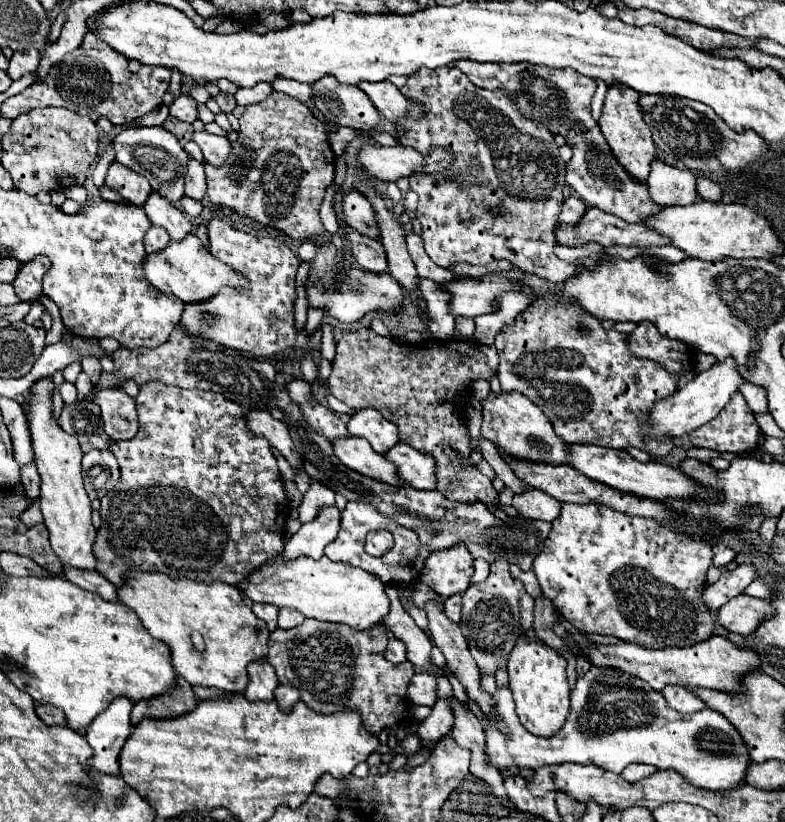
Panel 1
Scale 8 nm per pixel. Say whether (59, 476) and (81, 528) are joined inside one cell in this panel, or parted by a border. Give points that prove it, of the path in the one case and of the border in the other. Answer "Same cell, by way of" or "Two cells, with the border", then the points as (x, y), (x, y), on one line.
Same cell, by way of (78, 518)

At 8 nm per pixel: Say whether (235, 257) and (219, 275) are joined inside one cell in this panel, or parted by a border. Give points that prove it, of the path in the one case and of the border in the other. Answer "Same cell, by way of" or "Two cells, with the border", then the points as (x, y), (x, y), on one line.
Two cells, with the border (247, 286), (245, 277), (238, 275), (229, 265), (218, 261), (213, 255), (210, 255), (209, 249)

